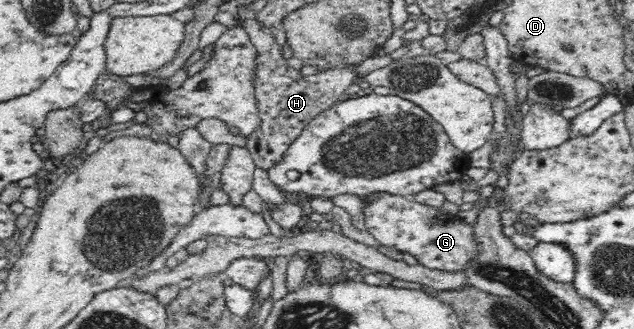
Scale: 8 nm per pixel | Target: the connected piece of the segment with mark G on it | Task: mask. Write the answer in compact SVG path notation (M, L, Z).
M370 191L365 196L365 225L369 233L383 245L393 245L414 255L419 263L431 269L461 271L462 264L472 254L472 226L458 221L457 217L443 215L438 209L414 203L411 198L392 194L388 191Z

